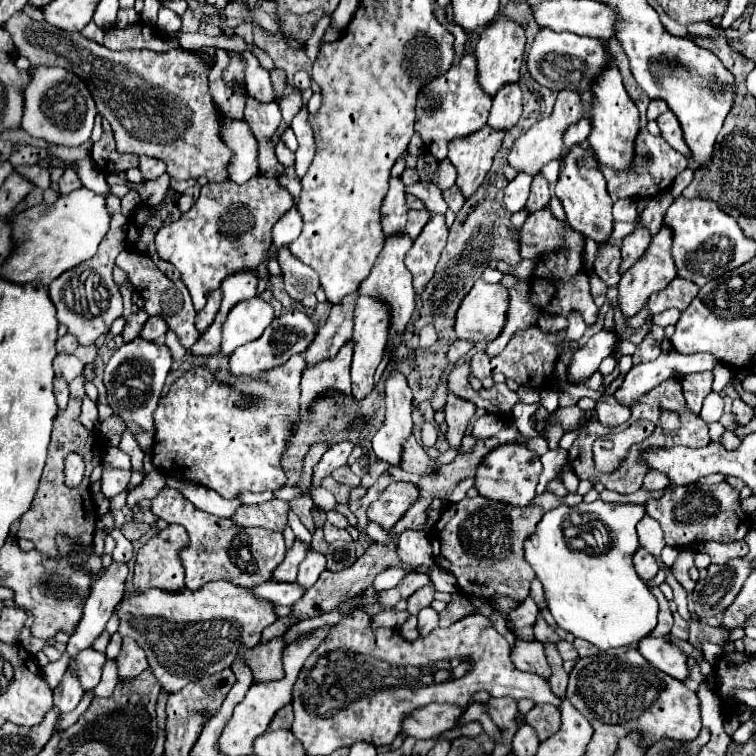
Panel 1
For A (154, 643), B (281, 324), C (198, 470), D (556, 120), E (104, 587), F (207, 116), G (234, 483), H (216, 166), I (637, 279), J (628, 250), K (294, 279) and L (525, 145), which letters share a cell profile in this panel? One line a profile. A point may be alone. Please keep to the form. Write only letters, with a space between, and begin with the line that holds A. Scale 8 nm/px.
A
B
C G
D L
E
F H
I
J
K

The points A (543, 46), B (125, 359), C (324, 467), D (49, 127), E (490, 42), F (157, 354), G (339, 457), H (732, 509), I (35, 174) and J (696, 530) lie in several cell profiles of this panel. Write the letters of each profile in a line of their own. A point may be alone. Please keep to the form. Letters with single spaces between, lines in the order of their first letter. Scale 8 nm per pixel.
A
B F
C G
D
E
H J
I

